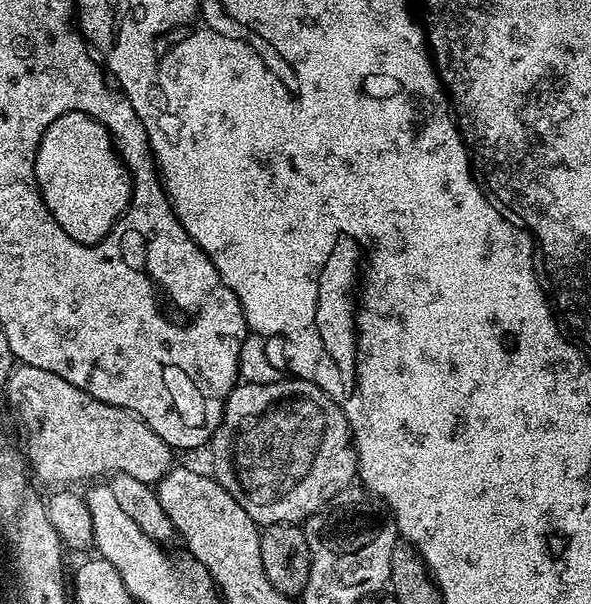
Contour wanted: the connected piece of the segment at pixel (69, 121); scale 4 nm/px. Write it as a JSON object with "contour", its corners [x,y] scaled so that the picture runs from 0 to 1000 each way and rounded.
{"contour":[[[122,184],[83,205],[58,263],[58,293],[78,344],[118,394],[146,409],[166,404],[195,376],[225,318],[220,280],[196,255],[190,232],[166,199]]]}

